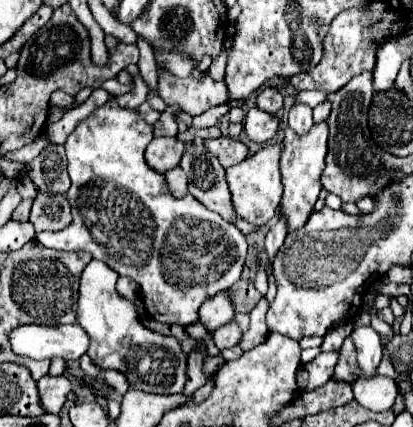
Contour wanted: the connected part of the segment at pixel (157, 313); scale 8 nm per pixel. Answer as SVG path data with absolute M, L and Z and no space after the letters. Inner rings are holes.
M114 98L82 120L64 144L72 180L66 198L72 206L74 222L62 232L38 232L36 240L54 250L90 252L96 260L102 260L120 276L128 276L140 286L142 302L152 318L166 324L188 326L198 322L198 308L204 300L228 290L240 280L246 260L246 236L190 194L174 198L168 192L164 176L152 170L144 160L144 150L152 138L152 126L146 124L136 110L122 108Z

